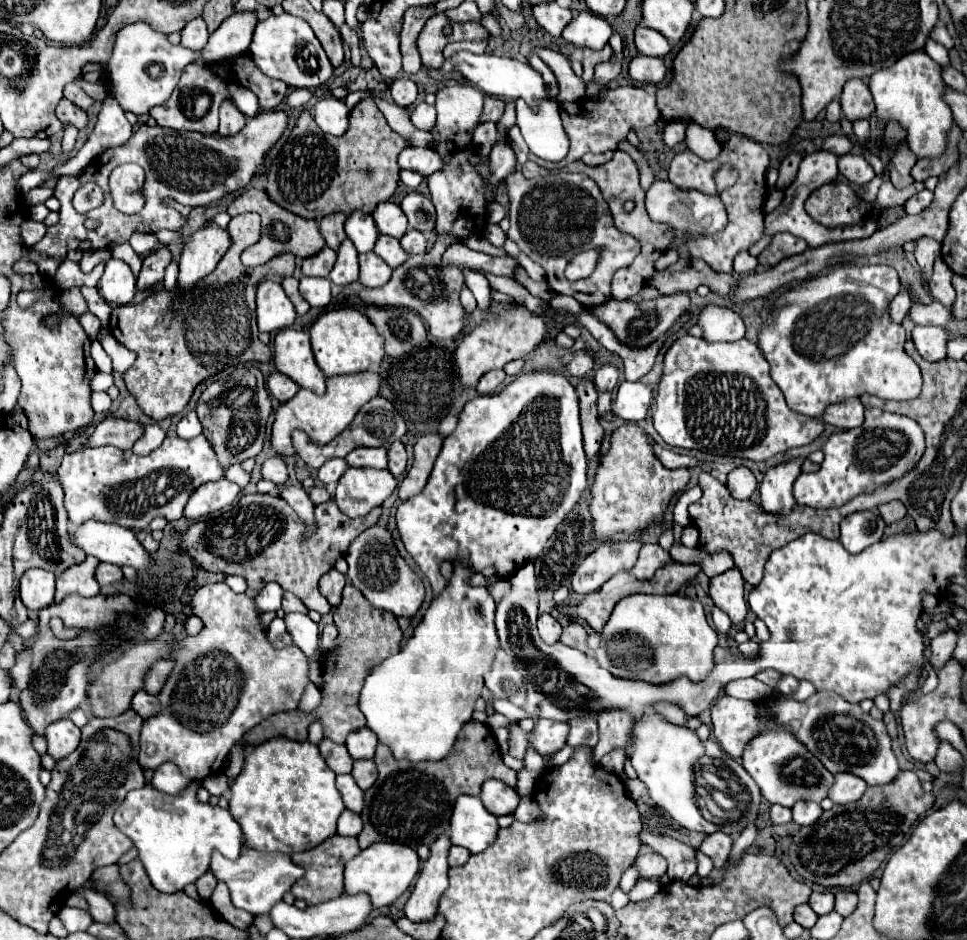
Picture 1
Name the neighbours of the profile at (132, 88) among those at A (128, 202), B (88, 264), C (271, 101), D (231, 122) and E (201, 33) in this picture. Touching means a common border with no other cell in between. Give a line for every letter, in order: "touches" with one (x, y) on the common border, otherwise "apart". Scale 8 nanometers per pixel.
A: apart
B: apart
C: touches (172, 90)
D: apart
E: touches (187, 48)

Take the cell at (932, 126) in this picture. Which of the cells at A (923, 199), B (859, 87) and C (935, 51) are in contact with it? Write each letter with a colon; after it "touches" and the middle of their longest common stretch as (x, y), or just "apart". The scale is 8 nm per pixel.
A: apart
B: touches (872, 96)
C: touches (932, 58)

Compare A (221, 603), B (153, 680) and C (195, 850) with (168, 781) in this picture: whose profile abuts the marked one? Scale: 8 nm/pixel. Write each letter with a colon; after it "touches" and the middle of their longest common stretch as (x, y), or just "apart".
A: touches (178, 769)
B: apart
C: touches (166, 792)

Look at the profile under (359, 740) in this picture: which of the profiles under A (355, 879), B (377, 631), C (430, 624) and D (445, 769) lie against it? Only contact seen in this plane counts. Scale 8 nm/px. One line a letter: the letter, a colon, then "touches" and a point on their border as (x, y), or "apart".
A: apart
B: touches (353, 731)
C: touches (373, 732)
D: touches (375, 750)

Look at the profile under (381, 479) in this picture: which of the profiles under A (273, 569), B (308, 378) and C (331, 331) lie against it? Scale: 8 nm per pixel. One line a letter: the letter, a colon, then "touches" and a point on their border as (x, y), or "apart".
A: touches (348, 516)
B: apart
C: apart

